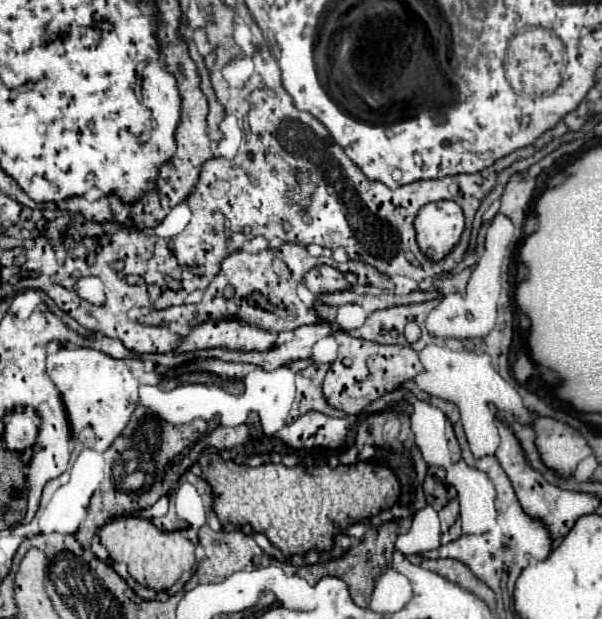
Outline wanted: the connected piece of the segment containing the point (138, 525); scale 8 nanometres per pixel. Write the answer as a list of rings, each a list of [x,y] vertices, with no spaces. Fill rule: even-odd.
[[[128,517],[126,521],[122,519],[114,519],[110,523],[106,523],[100,529],[100,543],[108,549],[110,559],[118,561],[118,563],[126,563],[128,565],[128,573],[144,587],[152,587],[154,591],[166,591],[170,589],[184,571],[190,571],[196,563],[194,557],[194,543],[190,539],[186,539],[180,531],[160,531],[150,519],[138,519],[138,517]]]

